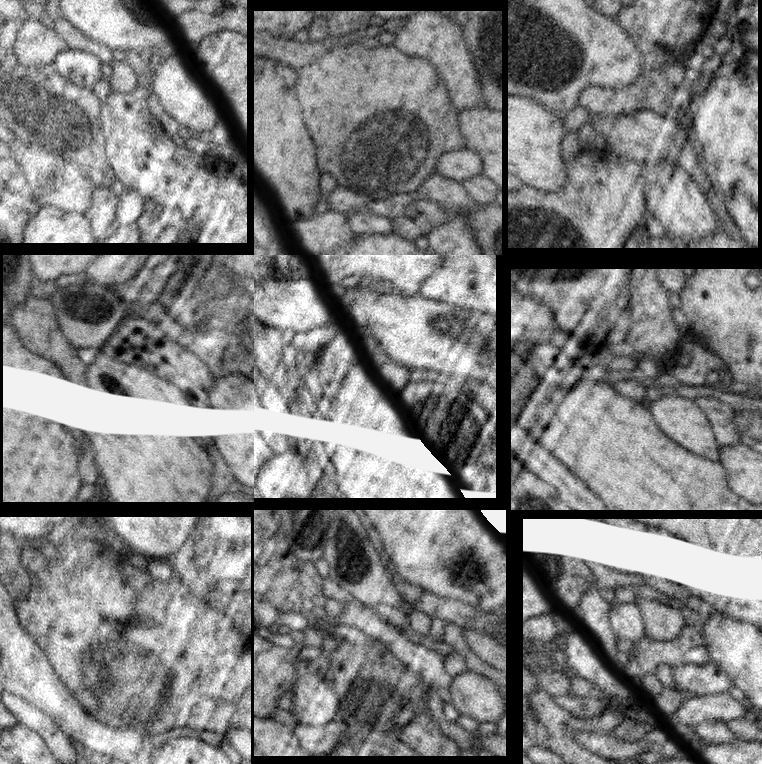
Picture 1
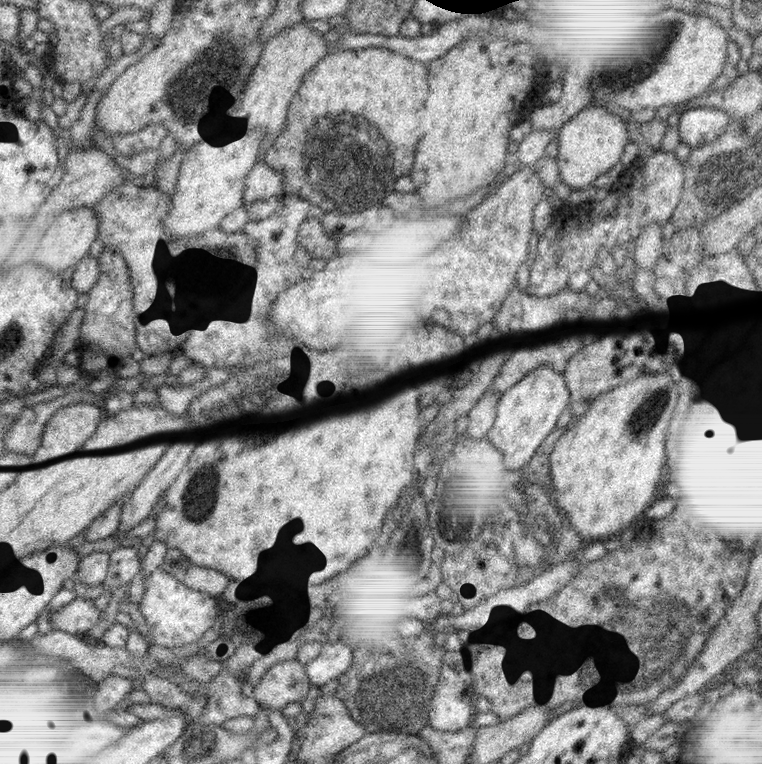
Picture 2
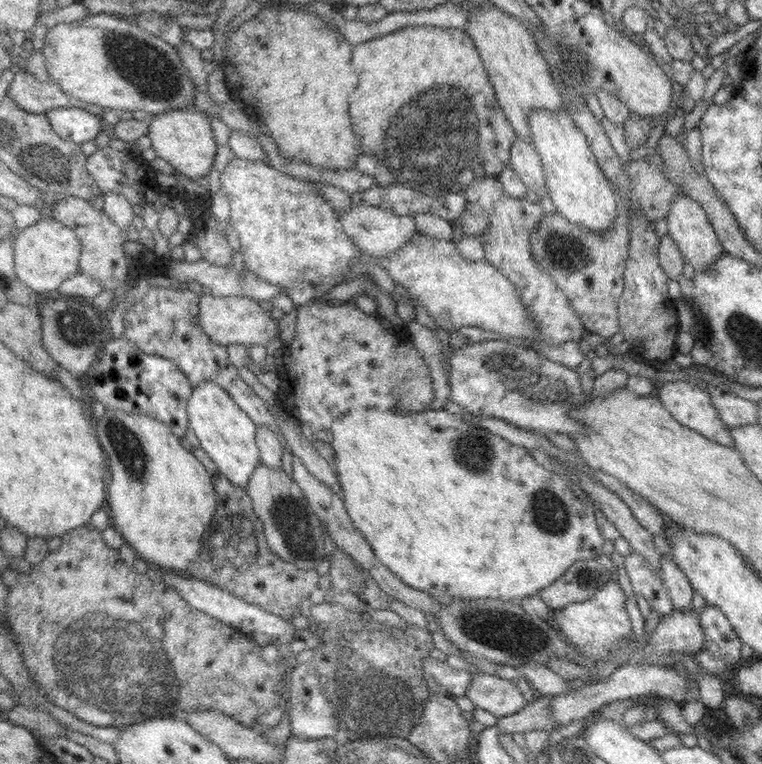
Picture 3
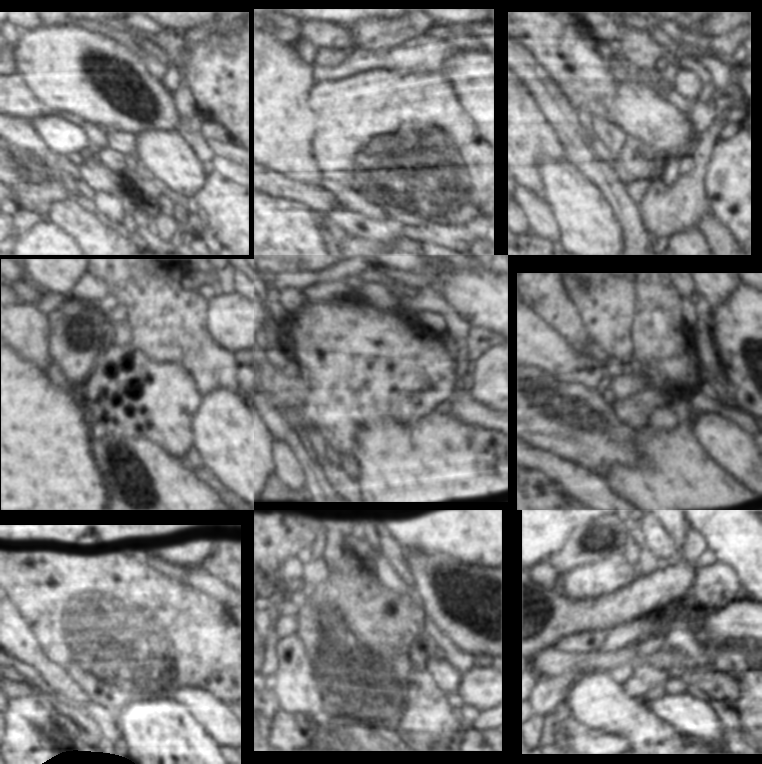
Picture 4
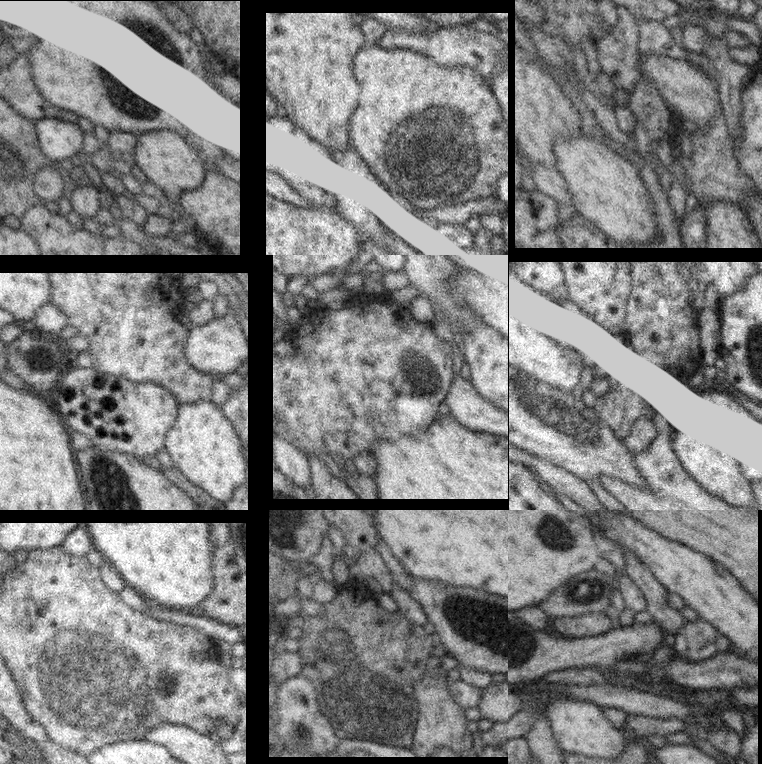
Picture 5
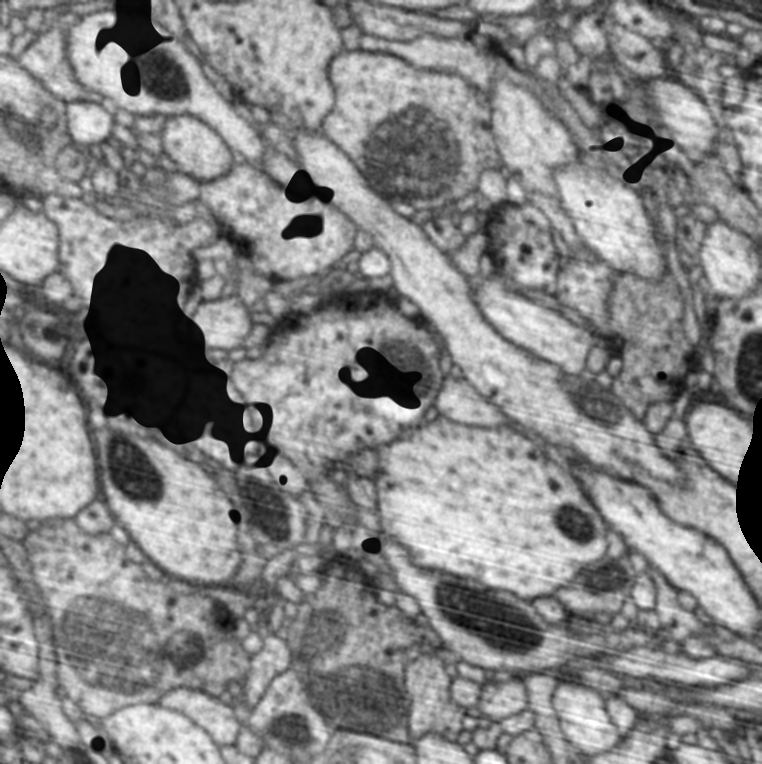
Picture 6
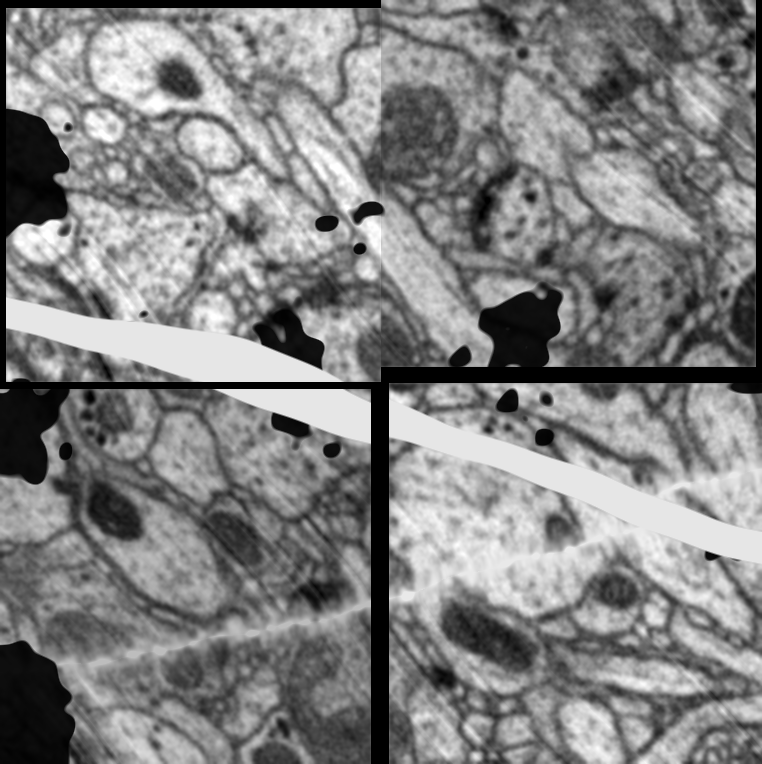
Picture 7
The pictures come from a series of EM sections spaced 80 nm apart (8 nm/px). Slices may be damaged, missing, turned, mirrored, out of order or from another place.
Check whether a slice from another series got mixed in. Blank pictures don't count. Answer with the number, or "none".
none

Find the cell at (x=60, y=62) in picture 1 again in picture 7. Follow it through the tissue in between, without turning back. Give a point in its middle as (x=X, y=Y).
(x=107, y=127)

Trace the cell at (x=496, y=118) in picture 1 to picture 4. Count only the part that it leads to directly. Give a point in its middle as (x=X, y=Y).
(x=585, y=222)

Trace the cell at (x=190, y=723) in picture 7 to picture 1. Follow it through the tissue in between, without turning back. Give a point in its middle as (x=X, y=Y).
(x=279, y=744)

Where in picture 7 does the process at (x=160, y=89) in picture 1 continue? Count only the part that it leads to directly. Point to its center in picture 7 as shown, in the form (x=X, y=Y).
(x=206, y=140)

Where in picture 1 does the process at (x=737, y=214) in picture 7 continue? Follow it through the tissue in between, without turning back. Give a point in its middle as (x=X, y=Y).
(x=669, y=193)

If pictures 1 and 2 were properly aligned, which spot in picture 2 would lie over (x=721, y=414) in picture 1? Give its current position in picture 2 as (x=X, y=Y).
(x=37, y=415)

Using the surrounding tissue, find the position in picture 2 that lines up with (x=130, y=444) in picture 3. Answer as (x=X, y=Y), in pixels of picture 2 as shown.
(x=639, y=418)

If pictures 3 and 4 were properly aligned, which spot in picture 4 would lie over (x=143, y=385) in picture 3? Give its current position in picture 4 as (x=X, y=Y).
(x=148, y=399)

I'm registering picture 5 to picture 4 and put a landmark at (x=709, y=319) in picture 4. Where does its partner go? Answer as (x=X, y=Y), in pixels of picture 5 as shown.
(x=716, y=302)

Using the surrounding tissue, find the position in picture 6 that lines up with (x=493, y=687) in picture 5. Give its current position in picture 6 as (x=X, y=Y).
(x=485, y=683)

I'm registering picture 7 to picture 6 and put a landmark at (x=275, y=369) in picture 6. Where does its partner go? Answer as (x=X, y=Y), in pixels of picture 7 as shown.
(x=245, y=411)

